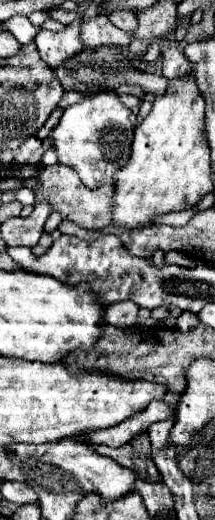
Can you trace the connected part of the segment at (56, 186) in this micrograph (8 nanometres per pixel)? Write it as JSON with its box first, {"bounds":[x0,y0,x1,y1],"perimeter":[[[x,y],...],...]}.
{"bounds":[35,164,113,230],"perimeter":[[[65,164],[47,166],[37,174],[39,188],[35,188],[37,200],[51,202],[53,210],[61,212],[65,220],[71,220],[87,230],[101,230],[111,224],[113,220],[113,186],[101,186],[97,190],[89,190],[81,184],[77,172]]]}

